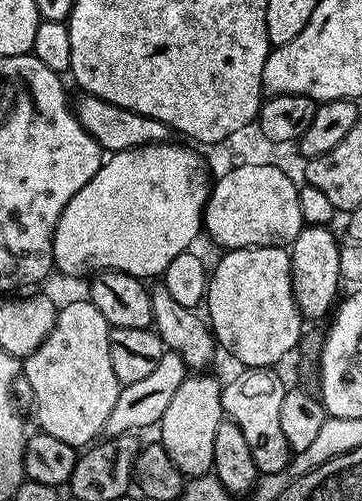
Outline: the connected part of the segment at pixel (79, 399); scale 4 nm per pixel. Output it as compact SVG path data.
M69 301L58 308L54 329L43 339L42 345L24 358L23 381L25 377L37 400L40 432L55 435L55 439L74 447L88 447L104 434L107 415L111 415L115 399L119 399L119 391L123 387L115 379L115 371L111 368L110 328L107 319L103 319L103 311L99 311L99 307L95 307L92 301Z

